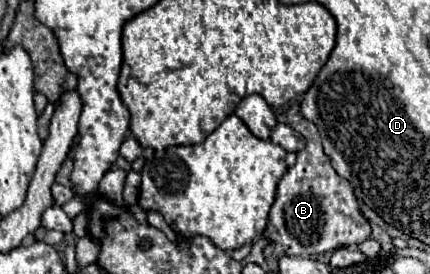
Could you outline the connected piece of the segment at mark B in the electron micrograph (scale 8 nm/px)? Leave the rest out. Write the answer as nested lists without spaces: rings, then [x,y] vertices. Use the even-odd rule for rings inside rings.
[[[299,103],[291,105],[287,119],[289,125],[305,137],[307,145],[297,153],[295,167],[287,169],[277,185],[277,203],[281,205],[281,213],[271,213],[267,227],[267,239],[275,241],[275,255],[315,255],[351,243],[359,245],[371,235],[371,227],[359,211],[351,185],[333,169],[329,157],[323,153],[317,127],[301,115]]]

